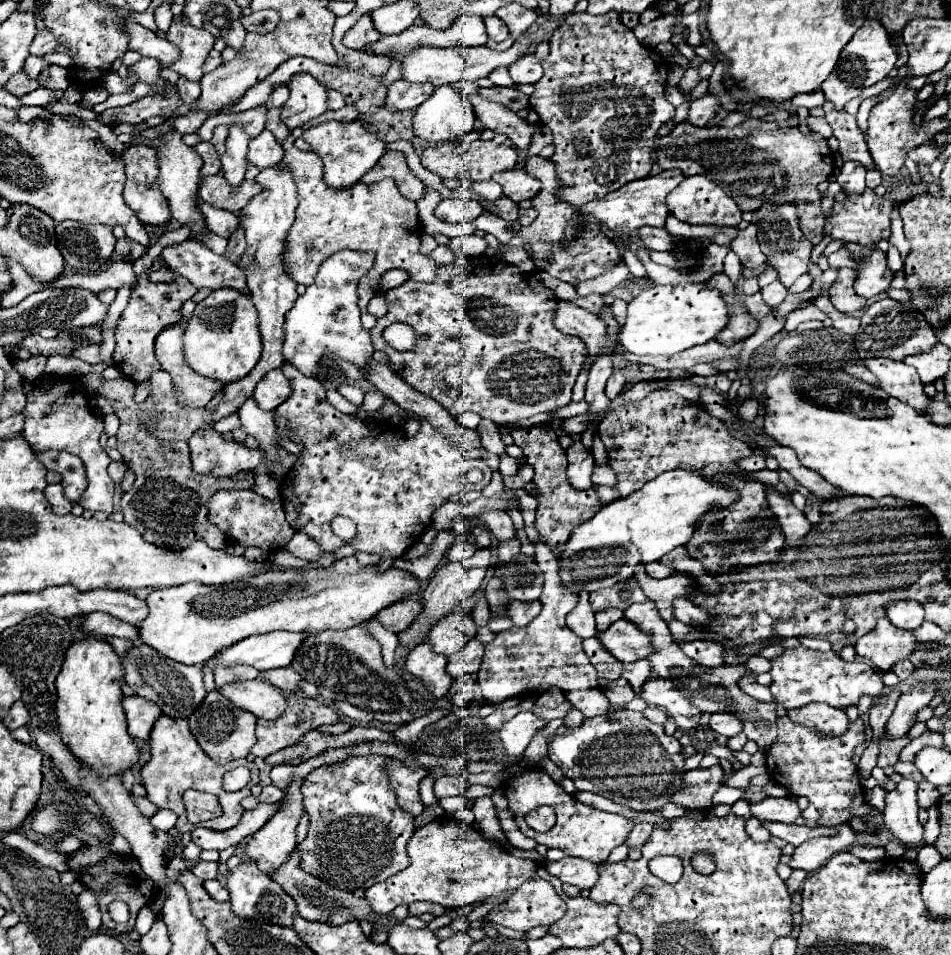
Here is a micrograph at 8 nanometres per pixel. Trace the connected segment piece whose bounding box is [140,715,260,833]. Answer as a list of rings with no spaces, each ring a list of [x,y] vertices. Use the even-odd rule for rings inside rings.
[[[160,715],[160,719],[156,721],[156,725],[152,729],[152,735],[150,735],[150,761],[140,771],[142,783],[144,783],[146,791],[148,791],[148,799],[158,809],[170,809],[170,811],[174,811],[178,815],[178,821],[176,821],[178,833],[188,833],[194,827],[206,827],[206,829],[214,829],[214,831],[228,831],[228,829],[236,827],[240,823],[244,811],[246,811],[240,805],[240,801],[244,797],[248,797],[250,795],[250,787],[258,783],[258,773],[260,773],[258,767],[248,759],[236,759],[236,761],[226,763],[226,765],[214,763],[212,759],[208,759],[208,755],[204,755],[200,745],[196,743],[196,739],[192,739],[192,733],[188,729],[188,721],[186,719],[170,719],[166,715]],[[238,765],[246,765],[252,771],[252,779],[238,793],[228,793],[222,787],[222,777],[224,777],[226,771],[230,771],[230,769],[234,769]],[[186,789],[198,789],[198,791],[214,793],[220,799],[222,815],[216,817],[216,819],[210,819],[210,821],[202,821],[198,825],[190,823],[186,819],[186,807],[182,803],[182,795],[184,795]]]

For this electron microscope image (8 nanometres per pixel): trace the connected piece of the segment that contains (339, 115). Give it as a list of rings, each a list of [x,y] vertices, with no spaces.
[[[346,105],[346,107],[338,109],[338,111],[328,111],[328,113],[316,117],[316,119],[304,123],[302,129],[310,129],[310,127],[320,125],[320,123],[326,123],[326,121],[354,121],[356,117],[358,117],[358,111],[354,107],[350,107],[350,105]]]

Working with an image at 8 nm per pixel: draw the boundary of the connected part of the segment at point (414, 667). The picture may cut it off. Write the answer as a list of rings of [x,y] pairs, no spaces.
[[[420,643],[408,653],[404,669],[408,675],[420,677],[420,679],[432,683],[432,691],[434,691],[432,695],[442,697],[448,693],[450,685],[454,683],[450,679],[450,675],[444,671],[446,663],[448,663],[448,659],[444,655],[434,653],[428,643]]]

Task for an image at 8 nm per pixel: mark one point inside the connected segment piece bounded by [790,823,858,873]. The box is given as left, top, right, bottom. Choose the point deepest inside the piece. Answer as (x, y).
(810, 856)

